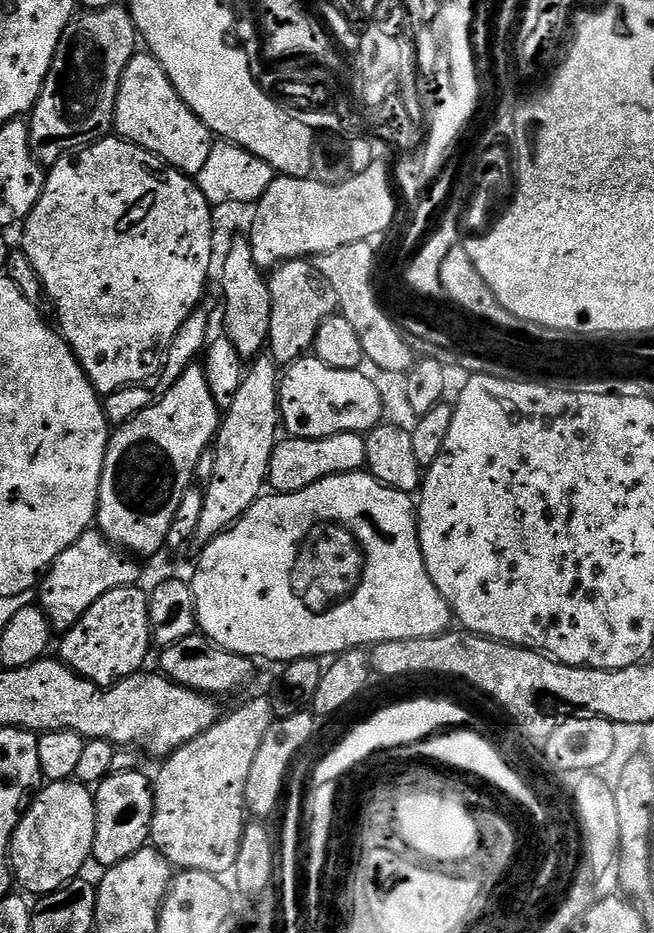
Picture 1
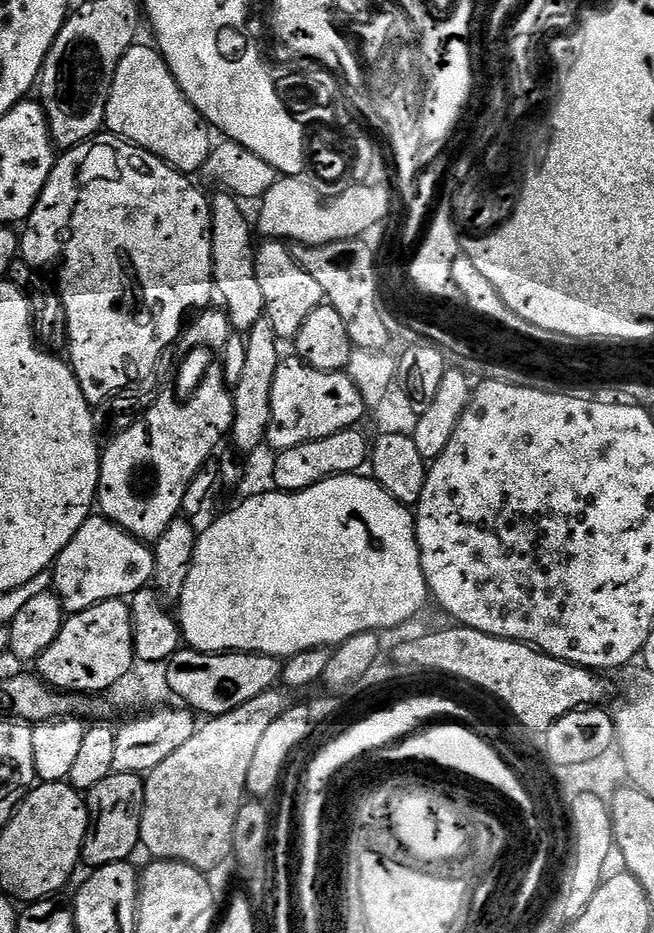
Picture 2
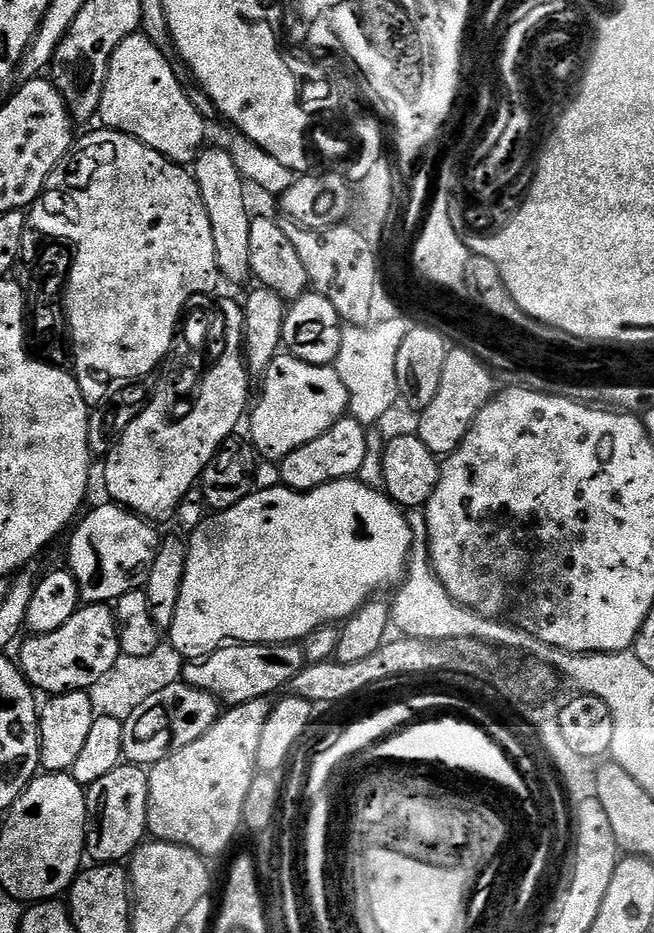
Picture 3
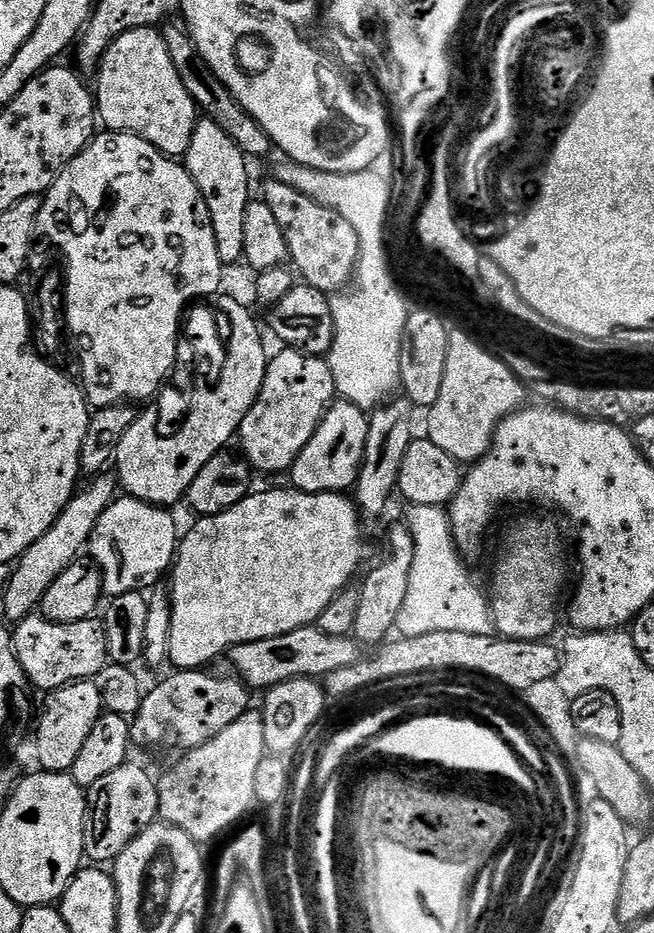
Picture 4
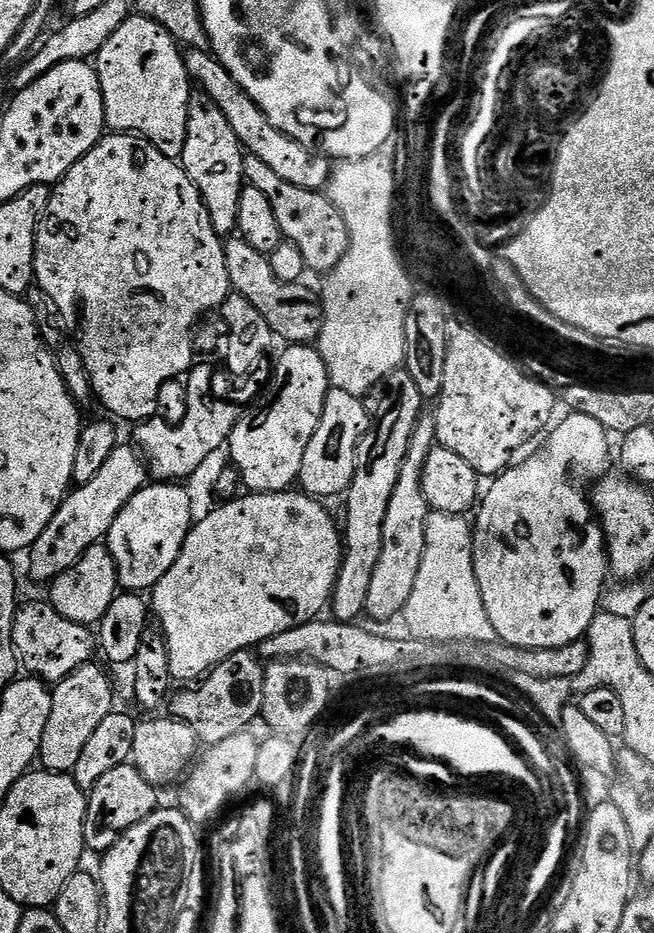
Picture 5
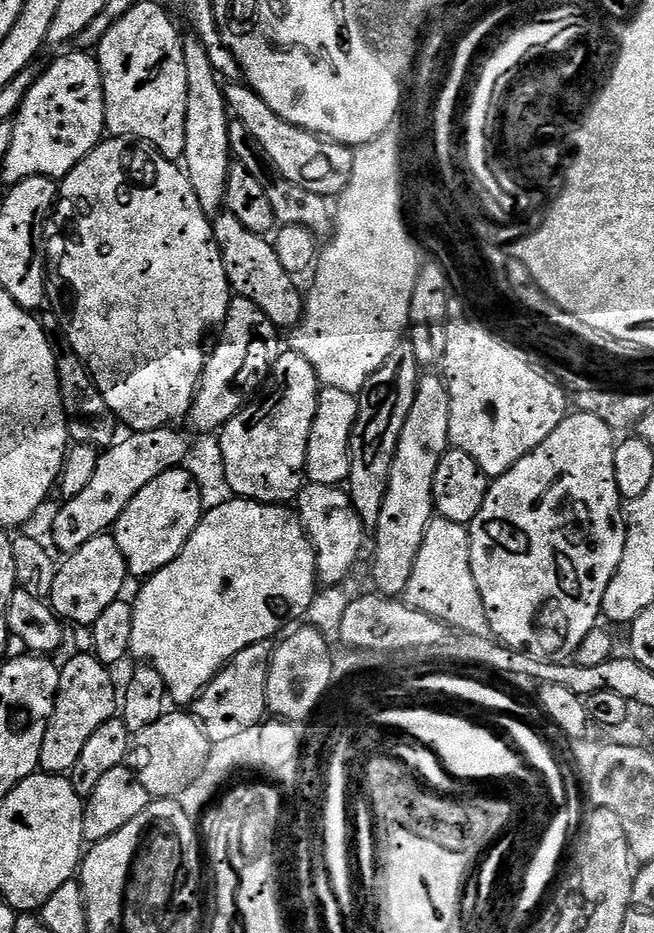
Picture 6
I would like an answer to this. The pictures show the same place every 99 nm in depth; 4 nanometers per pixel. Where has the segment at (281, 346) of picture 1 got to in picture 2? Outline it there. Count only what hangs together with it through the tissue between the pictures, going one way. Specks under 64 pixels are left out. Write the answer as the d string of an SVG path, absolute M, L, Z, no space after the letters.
M269 239L264 245L256 248L256 273L258 286L262 286L264 295L264 315L274 326L276 339L281 342L295 341L298 330L302 330L302 322L314 314L314 310L325 303L322 286L314 274L310 274L298 263L287 243Z

